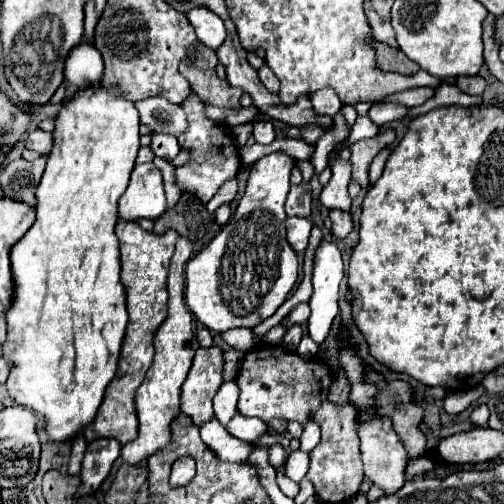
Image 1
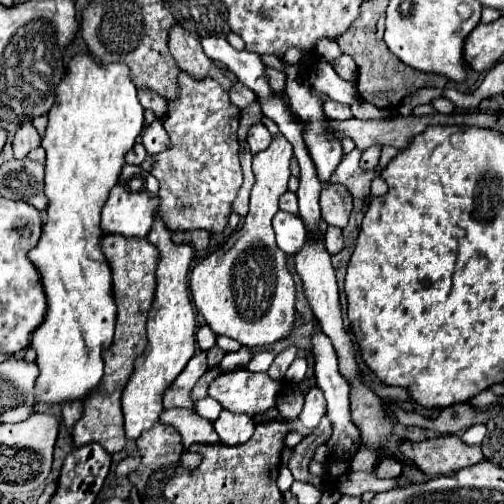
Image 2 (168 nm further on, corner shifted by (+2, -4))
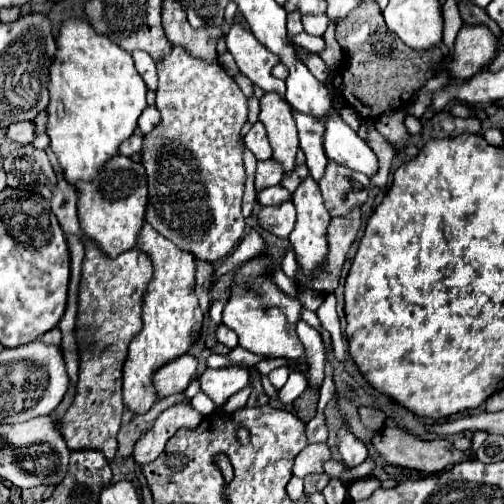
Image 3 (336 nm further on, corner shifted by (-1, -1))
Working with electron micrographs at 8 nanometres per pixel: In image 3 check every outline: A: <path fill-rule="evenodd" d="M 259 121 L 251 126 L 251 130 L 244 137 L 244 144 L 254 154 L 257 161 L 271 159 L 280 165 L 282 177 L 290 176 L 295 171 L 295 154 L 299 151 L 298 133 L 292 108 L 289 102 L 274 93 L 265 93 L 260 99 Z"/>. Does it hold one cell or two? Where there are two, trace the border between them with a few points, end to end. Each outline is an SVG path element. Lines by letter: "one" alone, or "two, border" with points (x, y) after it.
A: two, border (259, 121), (266, 131), (271, 149), (270, 158)

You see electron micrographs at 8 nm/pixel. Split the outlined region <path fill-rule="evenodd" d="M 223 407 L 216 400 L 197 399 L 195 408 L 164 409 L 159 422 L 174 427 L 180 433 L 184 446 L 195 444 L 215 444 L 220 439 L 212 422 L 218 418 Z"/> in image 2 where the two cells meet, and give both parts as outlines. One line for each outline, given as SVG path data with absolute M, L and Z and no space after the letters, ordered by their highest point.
M197 399L195 408L193 408L193 411L196 411L200 417L204 417L204 419L208 419L210 422L218 418L222 410L222 405L218 401L211 399Z
M170 408L164 409L160 414L159 422L174 427L180 433L184 446L195 444L215 444L220 439L212 422L200 417L193 409Z

